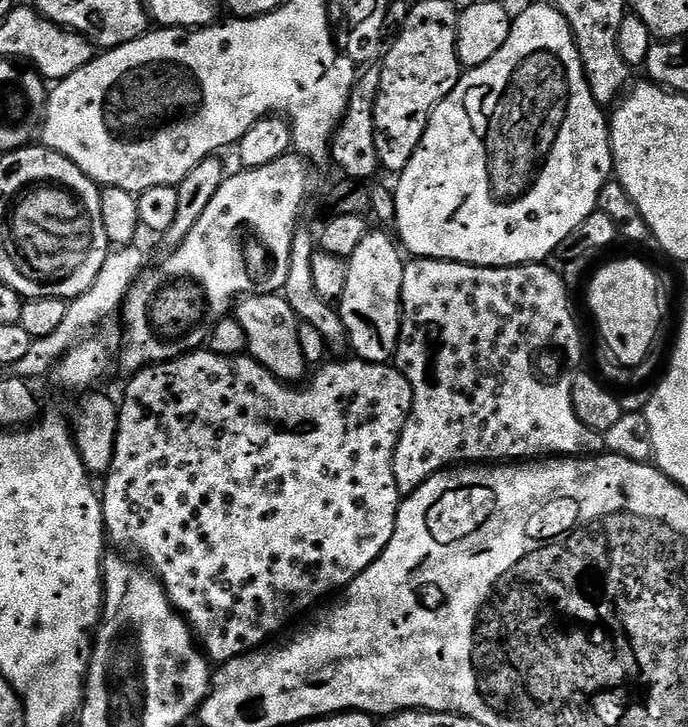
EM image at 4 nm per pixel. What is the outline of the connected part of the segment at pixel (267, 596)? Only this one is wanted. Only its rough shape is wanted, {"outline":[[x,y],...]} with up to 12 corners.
{"outline":[[391,363],[124,388],[106,536],[213,665],[384,553]]}

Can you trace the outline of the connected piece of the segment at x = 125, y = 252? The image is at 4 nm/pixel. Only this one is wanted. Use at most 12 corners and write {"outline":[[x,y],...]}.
{"outline":[[135,243],[109,251],[94,286],[67,301],[62,326],[14,368],[51,373],[95,324],[119,313],[144,275]]}

